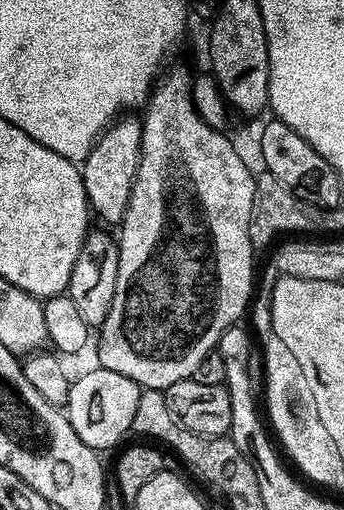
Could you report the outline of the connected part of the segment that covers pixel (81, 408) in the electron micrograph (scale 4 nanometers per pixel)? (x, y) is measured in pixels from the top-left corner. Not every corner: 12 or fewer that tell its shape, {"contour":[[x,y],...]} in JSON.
{"contour":[[94,367],[69,386],[75,435],[120,446],[142,388]]}

